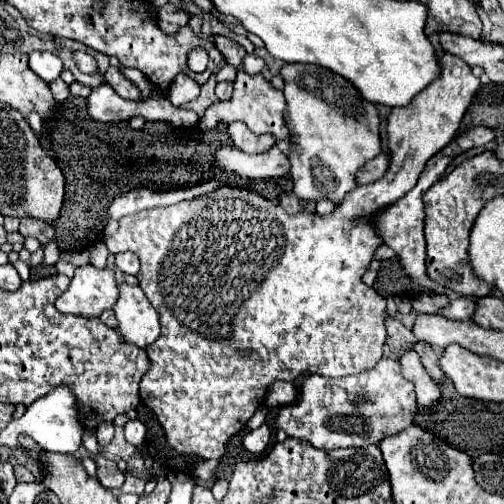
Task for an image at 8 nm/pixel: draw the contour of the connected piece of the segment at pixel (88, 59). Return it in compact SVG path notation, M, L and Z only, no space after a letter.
M75 51L75 53L73 53L73 59L75 59L77 67L79 67L83 73L87 73L87 75L99 73L97 61L95 61L91 55L87 55L87 53L83 53L83 51Z

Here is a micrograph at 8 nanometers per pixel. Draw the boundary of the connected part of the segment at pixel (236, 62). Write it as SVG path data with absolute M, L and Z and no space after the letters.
M215 37L215 41L217 41L217 49L223 53L225 61L237 69L235 91L233 91L233 97L229 101L213 103L211 107L207 107L205 115L197 123L197 129L199 131L209 131L209 129L215 129L217 125L229 125L233 121L243 121L257 135L271 133L273 137L287 141L289 133L287 133L287 127L285 127L285 121L283 121L283 115L285 115L285 97L283 97L283 93L273 89L271 83L263 75L249 75L249 73L243 71L243 57L247 55L243 47L239 47L237 43L233 43L225 37Z

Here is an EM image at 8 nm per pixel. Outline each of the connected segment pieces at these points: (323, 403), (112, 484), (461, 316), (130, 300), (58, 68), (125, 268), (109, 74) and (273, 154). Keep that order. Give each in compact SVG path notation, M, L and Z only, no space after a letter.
M381 359L373 369L365 369L357 375L335 379L307 375L299 389L299 397L291 405L279 409L275 425L289 437L305 439L317 449L331 451L337 447L379 443L383 437L409 427L415 413L415 387L401 375L401 363L397 359Z
M97 457L97 479L103 487L107 489L119 489L125 483L125 473L117 467L115 461L105 459L105 457Z
M455 297L441 311L441 315L445 315L447 319L453 319L453 321L471 321L475 309L477 309L477 301L473 297Z
M127 283L119 285L119 301L113 311L119 321L119 333L123 339L135 347L149 347L161 335L159 315L147 301L145 293L139 287Z
M33 51L29 53L29 67L47 83L51 83L53 79L57 79L63 71L63 61L49 51Z
M119 253L115 265L127 275L139 275L139 267L141 267L139 259L133 253Z
M109 67L107 71L105 71L105 81L123 97L123 99L133 99L133 101L143 101L143 95L141 95L141 91L137 89L137 85L135 83L131 83L129 79L125 79L121 73L119 73L119 69L115 69L115 67Z
M229 145L229 147L217 149L215 165L225 171L233 171L239 177L269 179L271 167L289 167L289 161L277 147L271 147L269 151L259 155L249 155L237 149L235 145Z

